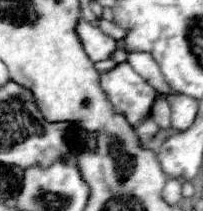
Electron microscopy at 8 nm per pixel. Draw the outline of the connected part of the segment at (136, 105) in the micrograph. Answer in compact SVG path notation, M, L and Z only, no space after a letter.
M127 61L101 73L101 89L115 113L121 113L133 129L151 115L151 107L157 97L157 91L137 71L133 71Z

